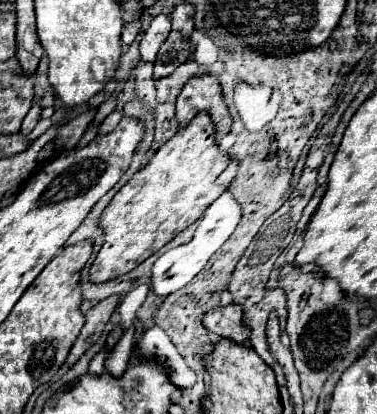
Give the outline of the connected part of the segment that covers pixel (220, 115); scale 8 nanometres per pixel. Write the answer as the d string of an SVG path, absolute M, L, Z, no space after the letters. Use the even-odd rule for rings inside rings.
M214 75L190 79L176 99L176 119L180 127L186 127L196 117L196 113L202 110L210 114L220 139L224 131L230 129L230 117L223 100L220 81ZM221 123L226 123L226 129L221 129Z

